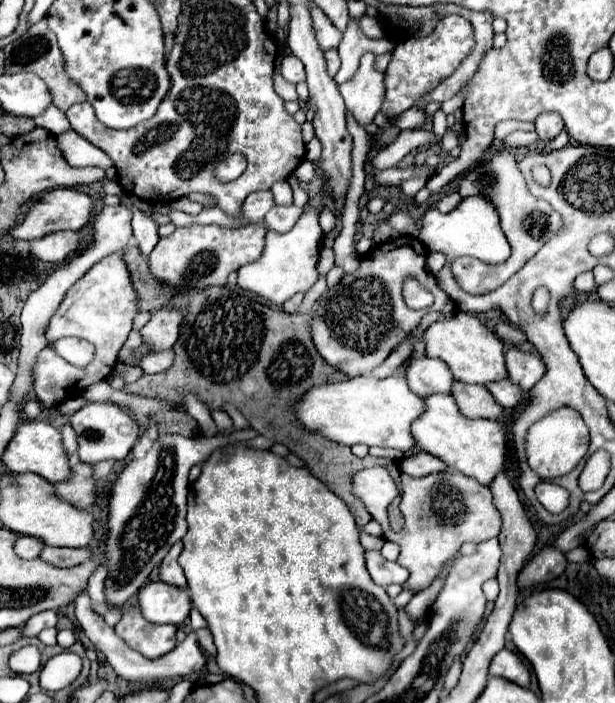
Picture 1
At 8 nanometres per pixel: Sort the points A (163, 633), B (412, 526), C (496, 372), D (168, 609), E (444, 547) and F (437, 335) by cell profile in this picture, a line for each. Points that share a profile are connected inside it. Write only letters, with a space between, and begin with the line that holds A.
A
B E
C F
D

